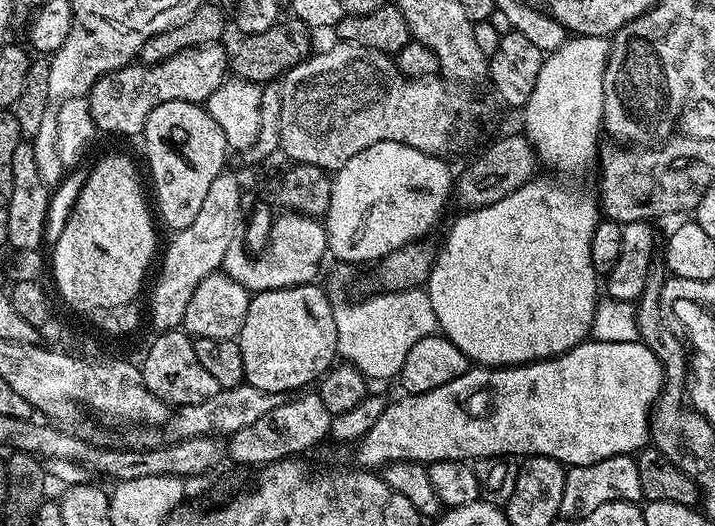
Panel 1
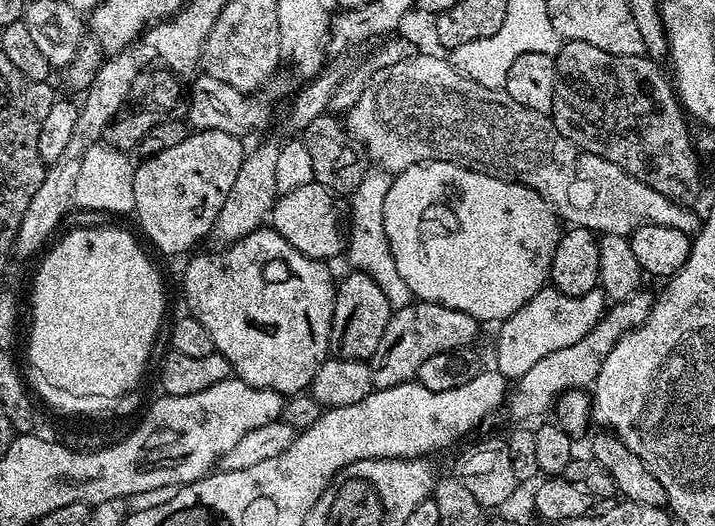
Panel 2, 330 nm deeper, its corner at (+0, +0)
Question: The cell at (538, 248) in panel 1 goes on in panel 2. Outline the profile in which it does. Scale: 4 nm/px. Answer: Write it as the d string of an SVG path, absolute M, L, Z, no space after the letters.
M432 160L429 164L415 164L404 172L395 173L390 194L386 194L386 204L382 206L382 222L386 226L386 238L390 242L398 274L402 274L402 282L410 286L413 297L416 300L429 300L447 308L462 310L474 317L477 322L503 322L510 314L522 310L522 306L526 306L526 302L530 302L530 298L534 298L534 294L538 294L538 290L542 290L549 283L554 250L558 246L562 231L561 221L552 211L552 207L534 190L521 184L513 184L510 180L499 180L481 172L471 172L469 168L441 160Z

